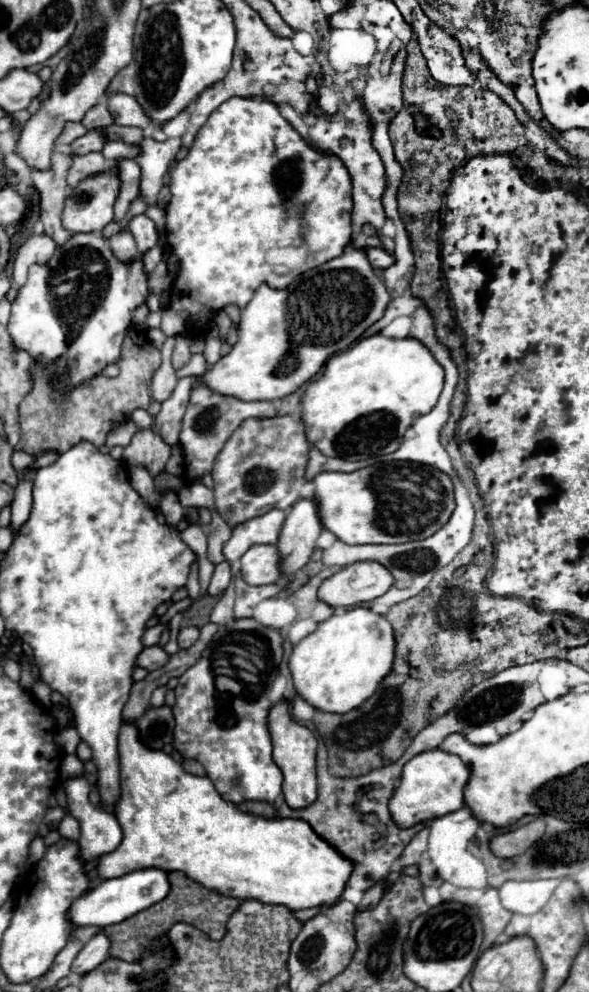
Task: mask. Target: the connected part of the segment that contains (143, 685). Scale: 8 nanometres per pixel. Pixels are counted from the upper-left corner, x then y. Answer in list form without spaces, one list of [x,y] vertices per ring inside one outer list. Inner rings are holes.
[[[207,623],[207,625],[201,629],[201,635],[199,635],[197,643],[195,643],[191,649],[187,649],[187,651],[181,651],[181,649],[179,649],[179,651],[171,657],[171,661],[169,661],[165,667],[161,667],[161,671],[151,671],[143,681],[133,683],[131,693],[129,693],[129,701],[127,701],[125,711],[123,711],[123,719],[125,719],[125,721],[135,721],[135,719],[139,719],[139,717],[149,709],[151,693],[153,693],[157,687],[165,685],[171,677],[181,677],[181,675],[185,673],[185,669],[181,669],[181,667],[191,667],[191,665],[199,659],[201,651],[203,651],[203,649],[207,647],[207,643],[213,639],[213,635],[217,633],[217,629],[219,629],[219,625]]]

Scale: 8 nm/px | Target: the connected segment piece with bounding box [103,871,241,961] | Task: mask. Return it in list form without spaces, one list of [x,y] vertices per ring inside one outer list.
[[[171,871],[169,873],[169,881],[171,881],[171,893],[157,905],[121,921],[121,923],[115,923],[113,927],[105,927],[105,935],[111,939],[111,951],[109,955],[111,957],[117,957],[117,959],[125,959],[125,961],[137,961],[147,945],[151,943],[151,939],[159,937],[161,933],[169,931],[173,923],[179,923],[179,921],[185,921],[185,923],[191,923],[195,927],[199,927],[203,933],[207,933],[211,939],[223,939],[225,935],[225,927],[227,927],[227,921],[229,917],[233,915],[233,911],[241,905],[237,899],[229,899],[229,897],[223,897],[223,895],[217,895],[215,891],[209,891],[205,887],[201,887],[197,881],[191,881],[185,873],[181,871]]]

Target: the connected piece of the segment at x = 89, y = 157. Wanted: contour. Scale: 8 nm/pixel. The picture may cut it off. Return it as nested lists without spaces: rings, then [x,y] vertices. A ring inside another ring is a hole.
[[[87,153],[87,155],[71,155],[71,167],[67,173],[69,187],[75,187],[87,175],[107,169],[107,159],[101,153]]]

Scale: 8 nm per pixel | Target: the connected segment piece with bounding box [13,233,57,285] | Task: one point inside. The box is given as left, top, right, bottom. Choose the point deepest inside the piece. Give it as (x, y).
(38, 248)

